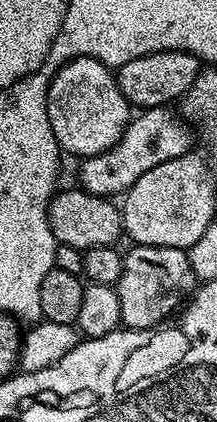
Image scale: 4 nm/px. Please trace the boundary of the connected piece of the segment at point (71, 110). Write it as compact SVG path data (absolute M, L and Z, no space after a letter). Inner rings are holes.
M76 57L51 78L46 111L61 150L83 159L113 149L130 120L130 106L118 87L115 72L98 59Z

